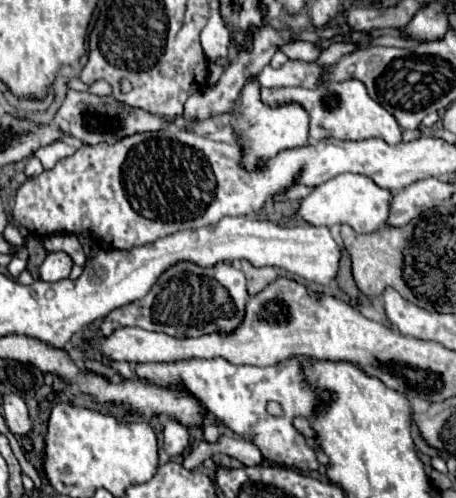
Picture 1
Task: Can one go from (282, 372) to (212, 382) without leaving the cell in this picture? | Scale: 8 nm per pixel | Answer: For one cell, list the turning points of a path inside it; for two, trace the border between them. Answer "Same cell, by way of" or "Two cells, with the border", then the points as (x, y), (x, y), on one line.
Same cell, by way of (271, 387), (248, 403), (216, 402)

